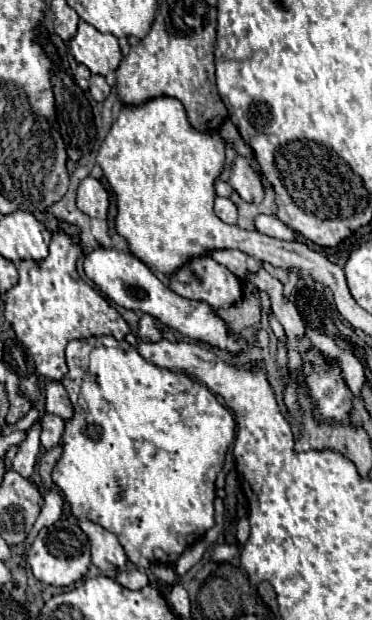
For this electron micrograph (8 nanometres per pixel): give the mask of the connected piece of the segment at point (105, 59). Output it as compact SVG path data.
M86 21L78 23L78 33L70 39L70 53L82 65L86 65L92 75L106 75L118 69L122 59L118 39L110 33L100 33Z

